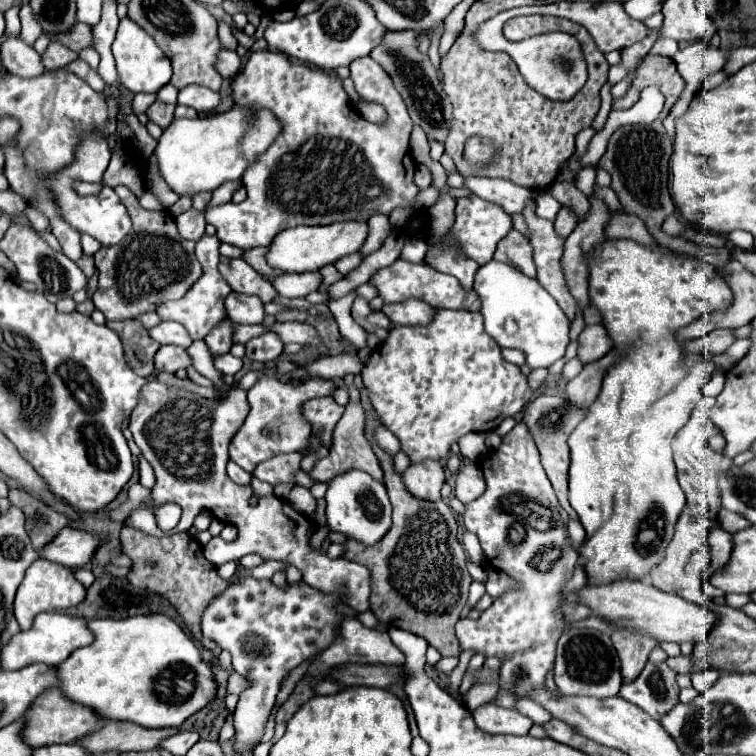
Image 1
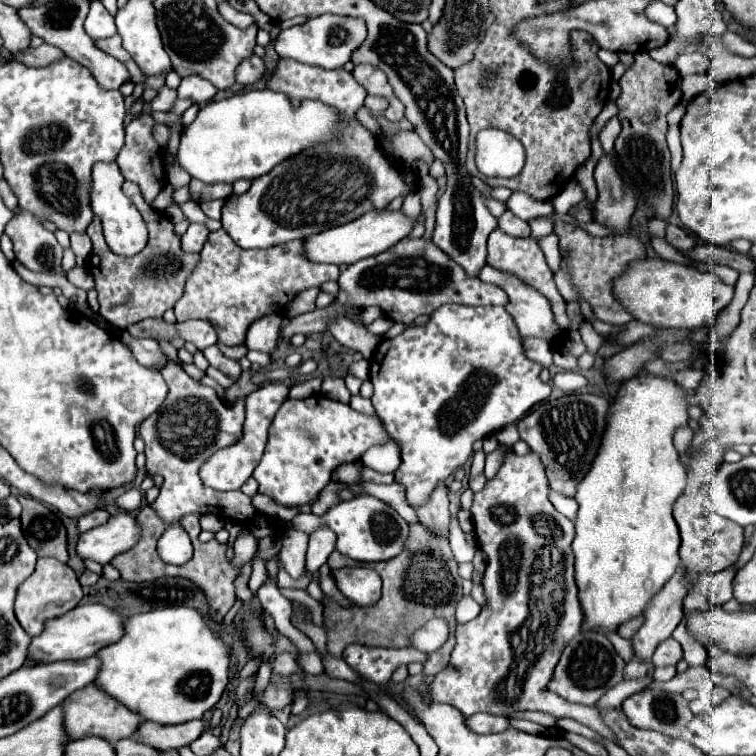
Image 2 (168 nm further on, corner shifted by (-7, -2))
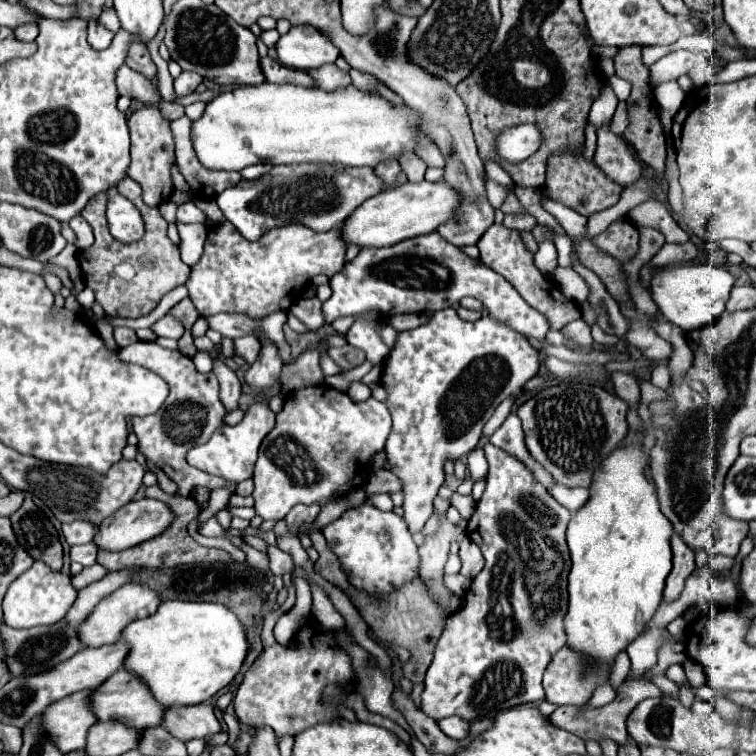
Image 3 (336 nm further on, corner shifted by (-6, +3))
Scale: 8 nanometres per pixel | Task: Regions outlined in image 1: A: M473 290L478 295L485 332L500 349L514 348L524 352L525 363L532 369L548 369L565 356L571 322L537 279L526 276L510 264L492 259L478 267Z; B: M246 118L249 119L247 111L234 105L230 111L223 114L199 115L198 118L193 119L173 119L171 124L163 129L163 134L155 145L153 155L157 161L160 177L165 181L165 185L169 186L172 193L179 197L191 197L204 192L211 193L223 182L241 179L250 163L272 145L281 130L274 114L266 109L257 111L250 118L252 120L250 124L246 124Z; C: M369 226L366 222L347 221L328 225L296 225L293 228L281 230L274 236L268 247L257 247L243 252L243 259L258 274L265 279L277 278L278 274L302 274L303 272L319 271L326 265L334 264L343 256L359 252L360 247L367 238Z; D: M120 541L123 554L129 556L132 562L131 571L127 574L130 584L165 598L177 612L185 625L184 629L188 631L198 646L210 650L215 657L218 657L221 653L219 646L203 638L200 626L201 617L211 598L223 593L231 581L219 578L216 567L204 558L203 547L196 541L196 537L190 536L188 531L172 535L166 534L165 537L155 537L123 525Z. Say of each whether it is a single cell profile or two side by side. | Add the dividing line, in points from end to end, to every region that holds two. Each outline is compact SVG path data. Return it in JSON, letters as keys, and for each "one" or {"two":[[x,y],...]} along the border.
{"A":"one","B":"one","C":{"two":[[266,248],[264,260],[278,273]]},"D":"one"}

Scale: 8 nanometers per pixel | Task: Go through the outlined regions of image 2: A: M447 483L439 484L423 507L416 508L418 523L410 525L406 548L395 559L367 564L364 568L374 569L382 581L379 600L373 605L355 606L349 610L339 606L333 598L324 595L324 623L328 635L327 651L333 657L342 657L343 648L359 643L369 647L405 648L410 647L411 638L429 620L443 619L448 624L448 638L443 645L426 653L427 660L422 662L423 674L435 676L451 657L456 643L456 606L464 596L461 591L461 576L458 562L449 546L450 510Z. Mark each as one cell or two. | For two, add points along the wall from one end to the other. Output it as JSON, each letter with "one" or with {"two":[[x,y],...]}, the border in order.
{"A":{"two":[[418,523],[434,538],[447,539]]}}

